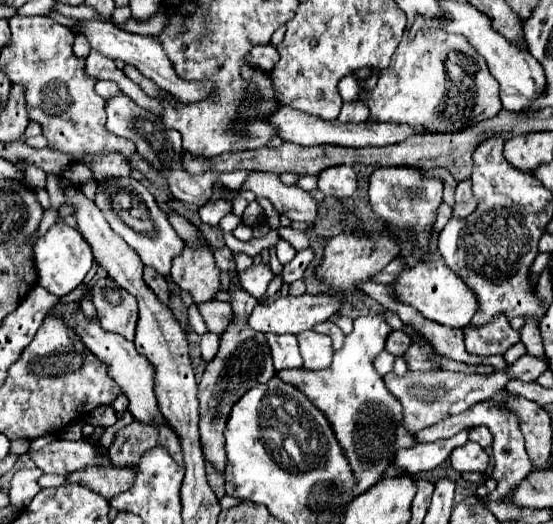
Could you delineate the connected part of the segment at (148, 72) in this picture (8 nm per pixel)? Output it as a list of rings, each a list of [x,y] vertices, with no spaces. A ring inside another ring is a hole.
[[[89,19],[89,21],[79,21],[79,25],[75,25],[73,29],[75,37],[85,37],[91,45],[91,49],[97,49],[99,53],[103,53],[109,59],[121,59],[127,65],[137,67],[145,77],[149,77],[151,81],[155,81],[161,89],[169,91],[171,95],[179,97],[181,101],[201,101],[203,97],[207,97],[213,91],[213,85],[209,83],[195,83],[195,81],[183,81],[175,75],[173,65],[169,63],[167,55],[163,53],[163,47],[157,43],[155,37],[145,37],[145,35],[135,35],[135,33],[127,33],[123,29],[119,29],[117,25],[109,23],[109,21],[97,21],[97,19]]]

